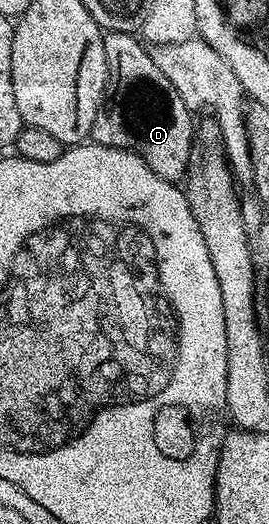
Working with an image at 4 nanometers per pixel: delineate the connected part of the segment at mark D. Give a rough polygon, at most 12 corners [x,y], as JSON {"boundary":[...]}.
{"boundary":[[106,32],[92,144],[180,182],[194,114],[134,34]]}

